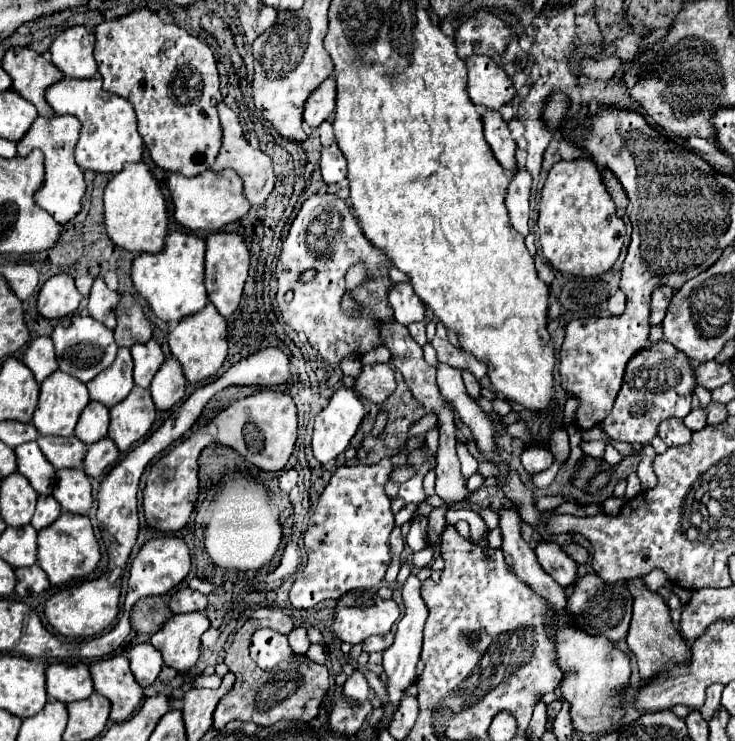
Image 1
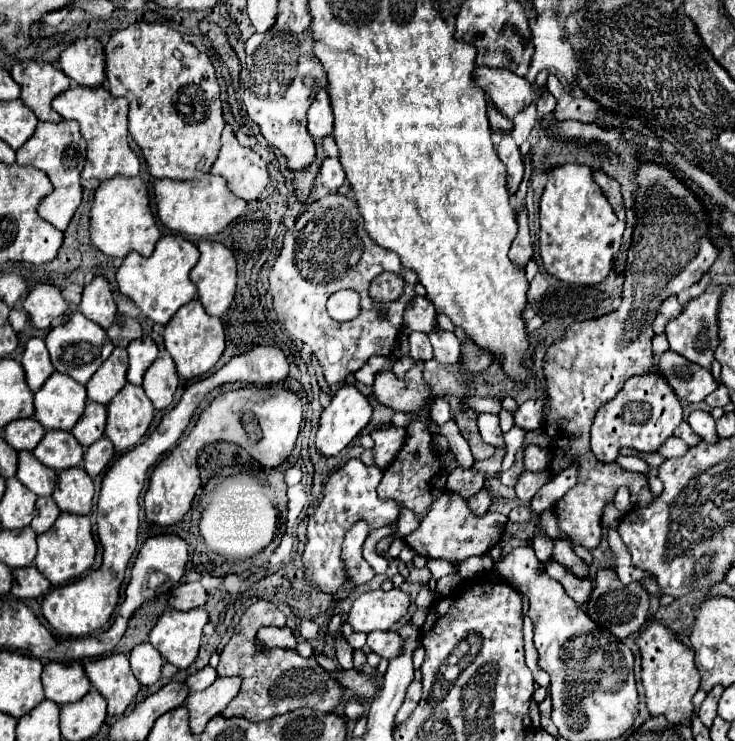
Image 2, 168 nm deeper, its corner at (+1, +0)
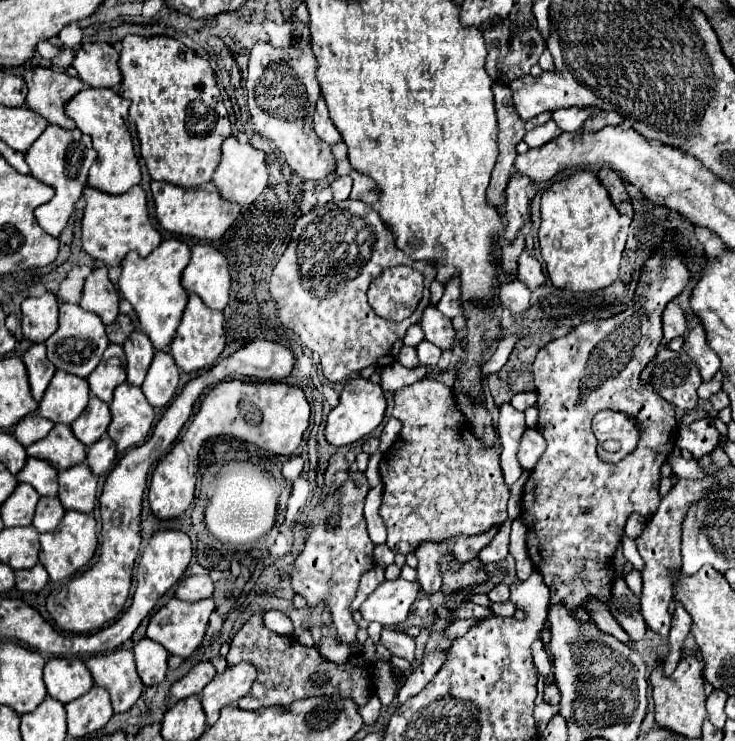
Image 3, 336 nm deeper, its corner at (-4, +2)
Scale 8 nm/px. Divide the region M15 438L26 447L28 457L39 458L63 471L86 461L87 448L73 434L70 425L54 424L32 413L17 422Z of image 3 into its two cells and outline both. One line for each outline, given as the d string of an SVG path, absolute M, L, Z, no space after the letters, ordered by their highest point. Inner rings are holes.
M32 413L30 416L25 416L17 422L15 427L15 438L22 444L23 447L34 444L42 440L51 432L54 423L47 420L39 414Z
M54 424L42 440L26 446L28 457L39 458L63 471L86 461L87 448L73 434L70 425Z

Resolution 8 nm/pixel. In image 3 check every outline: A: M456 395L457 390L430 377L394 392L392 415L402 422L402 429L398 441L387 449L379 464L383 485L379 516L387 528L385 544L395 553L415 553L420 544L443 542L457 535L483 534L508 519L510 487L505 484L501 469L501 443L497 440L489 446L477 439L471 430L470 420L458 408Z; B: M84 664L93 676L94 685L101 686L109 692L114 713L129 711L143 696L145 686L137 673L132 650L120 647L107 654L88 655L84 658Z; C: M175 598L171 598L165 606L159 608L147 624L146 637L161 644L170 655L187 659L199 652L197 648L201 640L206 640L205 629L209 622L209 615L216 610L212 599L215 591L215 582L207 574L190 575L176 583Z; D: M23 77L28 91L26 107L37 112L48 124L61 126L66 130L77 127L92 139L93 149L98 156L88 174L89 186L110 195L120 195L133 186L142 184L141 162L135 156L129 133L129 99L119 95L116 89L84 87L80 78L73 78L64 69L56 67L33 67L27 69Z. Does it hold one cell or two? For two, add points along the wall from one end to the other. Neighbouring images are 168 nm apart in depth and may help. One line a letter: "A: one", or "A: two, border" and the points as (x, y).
A: one
B: one
C: two, border (175, 597), (186, 601), (211, 598)
D: two, border (83, 86), (63, 108), (63, 111), (76, 126)

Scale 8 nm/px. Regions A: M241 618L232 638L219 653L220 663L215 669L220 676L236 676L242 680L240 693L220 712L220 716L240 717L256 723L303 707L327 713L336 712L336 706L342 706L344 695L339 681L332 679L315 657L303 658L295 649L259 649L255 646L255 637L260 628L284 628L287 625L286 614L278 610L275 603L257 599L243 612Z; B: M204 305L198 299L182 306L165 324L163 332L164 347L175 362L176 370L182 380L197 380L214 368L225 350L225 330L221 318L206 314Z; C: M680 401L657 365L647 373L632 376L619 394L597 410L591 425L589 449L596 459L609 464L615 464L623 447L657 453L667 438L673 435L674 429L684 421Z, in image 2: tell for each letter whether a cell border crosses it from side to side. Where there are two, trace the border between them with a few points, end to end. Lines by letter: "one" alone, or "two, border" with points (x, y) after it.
A: one
B: one
C: one

